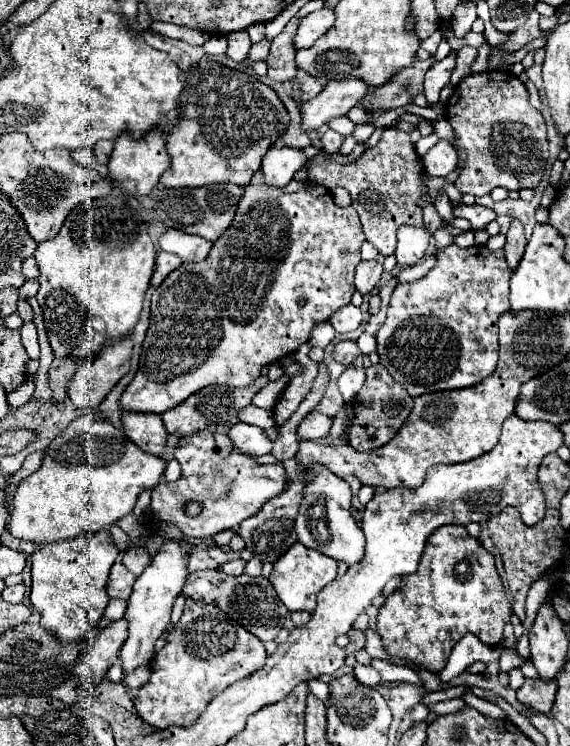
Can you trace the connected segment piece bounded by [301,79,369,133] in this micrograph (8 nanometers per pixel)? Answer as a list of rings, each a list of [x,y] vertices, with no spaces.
[[[359,79],[329,81],[315,99],[301,105],[301,131],[315,131],[331,119],[347,115],[367,89],[369,87]]]

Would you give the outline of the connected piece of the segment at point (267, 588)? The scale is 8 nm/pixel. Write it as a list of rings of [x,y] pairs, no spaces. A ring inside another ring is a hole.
[[[219,569],[211,571],[193,571],[187,575],[185,585],[183,585],[183,595],[197,599],[197,601],[207,601],[207,603],[217,603],[231,619],[235,619],[239,625],[243,625],[249,633],[257,635],[261,641],[269,641],[275,639],[279,629],[283,627],[289,611],[285,609],[285,605],[281,603],[281,599],[277,597],[273,585],[269,583],[269,579],[265,577],[249,577],[249,575],[239,575],[239,577],[231,577],[221,573]]]

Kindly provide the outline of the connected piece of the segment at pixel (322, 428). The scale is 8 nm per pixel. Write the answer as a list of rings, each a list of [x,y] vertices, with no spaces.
[[[311,411],[301,421],[297,433],[299,433],[299,439],[319,439],[329,433],[329,427],[331,427],[331,417],[323,415],[319,411]]]

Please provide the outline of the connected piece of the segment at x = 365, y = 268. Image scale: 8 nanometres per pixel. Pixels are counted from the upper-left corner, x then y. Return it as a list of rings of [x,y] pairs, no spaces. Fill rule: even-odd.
[[[361,261],[355,271],[355,289],[359,293],[369,293],[371,289],[377,287],[379,279],[383,273],[383,265],[377,261]]]

